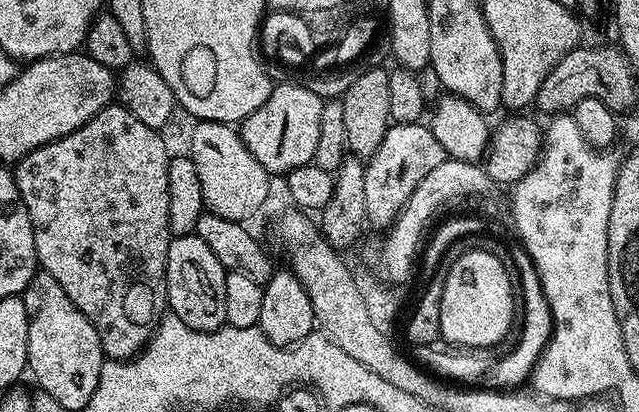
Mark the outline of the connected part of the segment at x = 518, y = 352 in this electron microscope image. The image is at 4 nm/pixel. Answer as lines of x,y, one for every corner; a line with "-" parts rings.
519,247
516,252
516,264
519,268
519,285
522,284
521,301
526,304
526,319
524,321
524,330
521,336
515,341
516,345
508,354
502,358
495,358
489,363
486,371
480,377
480,382
487,389
514,390
521,387
531,377
533,366
536,365
537,358
547,348
548,341
552,336
552,311
549,303
546,302
544,288
541,286
540,279
537,276
537,270
533,266
533,260
530,258
525,248

